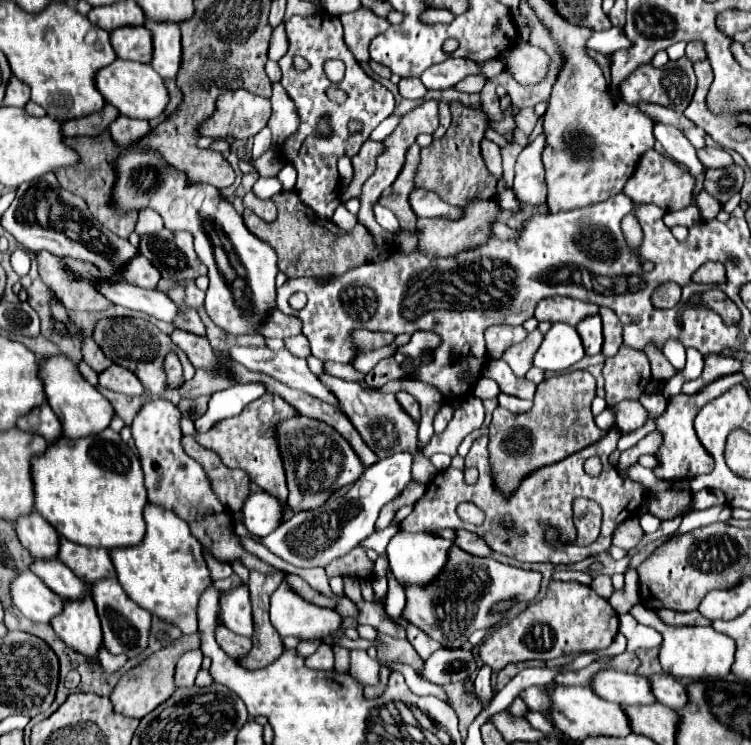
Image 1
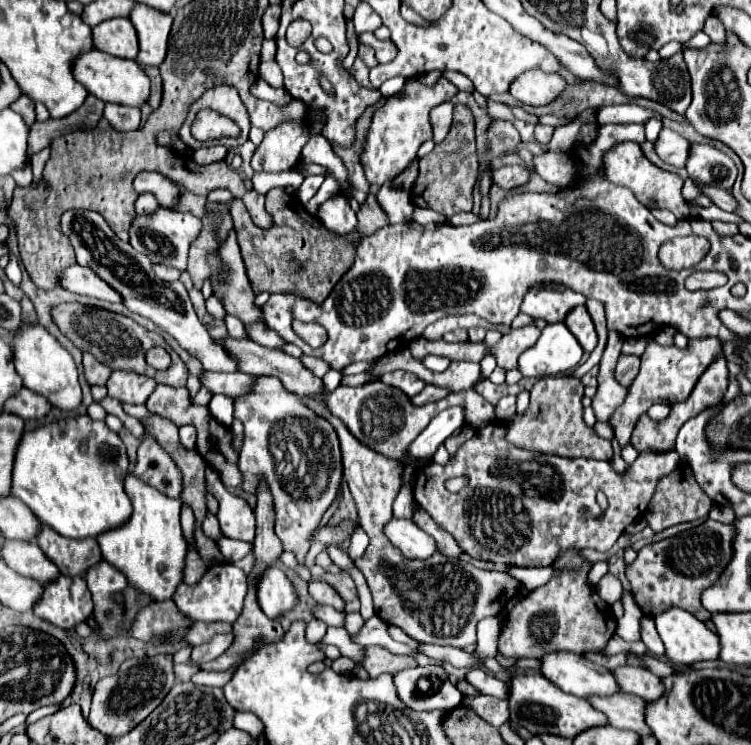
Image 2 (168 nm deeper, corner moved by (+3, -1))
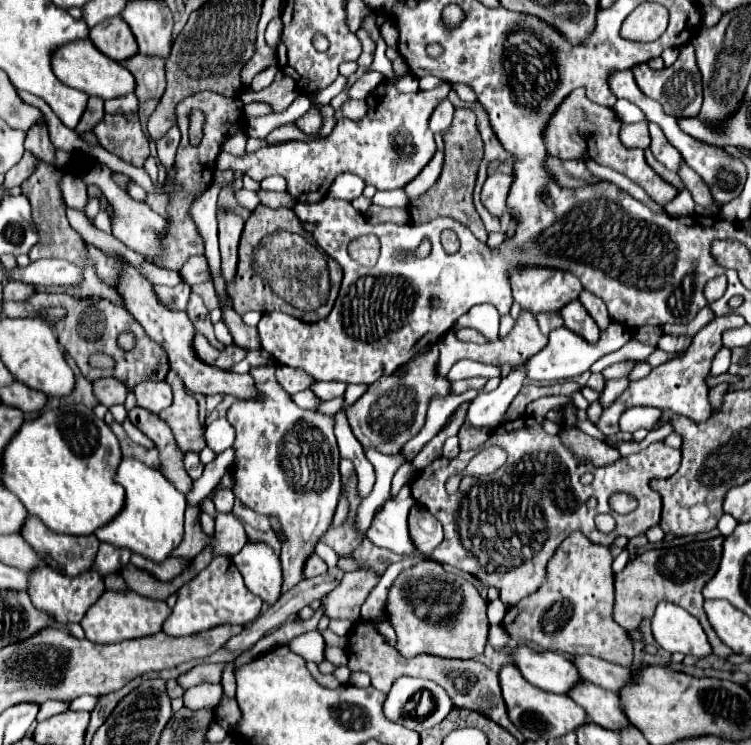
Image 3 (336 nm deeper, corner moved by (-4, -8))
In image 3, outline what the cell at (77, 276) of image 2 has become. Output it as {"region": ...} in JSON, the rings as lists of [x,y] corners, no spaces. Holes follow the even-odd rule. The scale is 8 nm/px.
{"region":[[[40,259],[28,267],[16,267],[12,277],[30,285],[60,285],[60,287],[78,287],[82,283],[82,269],[60,259]]]}

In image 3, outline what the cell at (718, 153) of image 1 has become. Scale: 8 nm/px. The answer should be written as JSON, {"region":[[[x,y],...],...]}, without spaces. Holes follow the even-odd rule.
{"region":[[[650,123],[650,137],[652,137],[650,149],[652,149],[654,157],[656,157],[666,169],[678,173],[680,165],[684,163],[684,161],[682,161],[682,155],[674,149],[674,145],[668,145],[668,139],[666,139],[664,131],[662,131],[656,123]]]}

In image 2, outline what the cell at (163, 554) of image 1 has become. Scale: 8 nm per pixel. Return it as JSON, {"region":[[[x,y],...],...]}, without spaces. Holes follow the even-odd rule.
{"region":[[[131,470],[127,472],[123,488],[131,498],[133,514],[125,524],[97,536],[101,554],[107,562],[117,566],[137,590],[153,600],[169,600],[173,598],[175,588],[183,582],[183,566],[187,556],[187,542],[179,524],[179,510],[183,502],[157,492],[157,488],[145,482],[139,482]]]}

